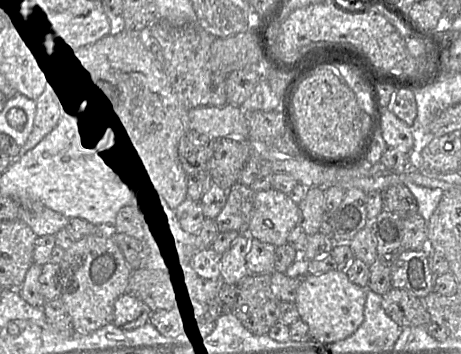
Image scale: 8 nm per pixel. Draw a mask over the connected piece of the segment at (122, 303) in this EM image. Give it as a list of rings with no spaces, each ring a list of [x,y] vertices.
[[[123,294],[114,303],[112,324],[124,330],[132,330],[148,323],[151,310],[130,294]]]

